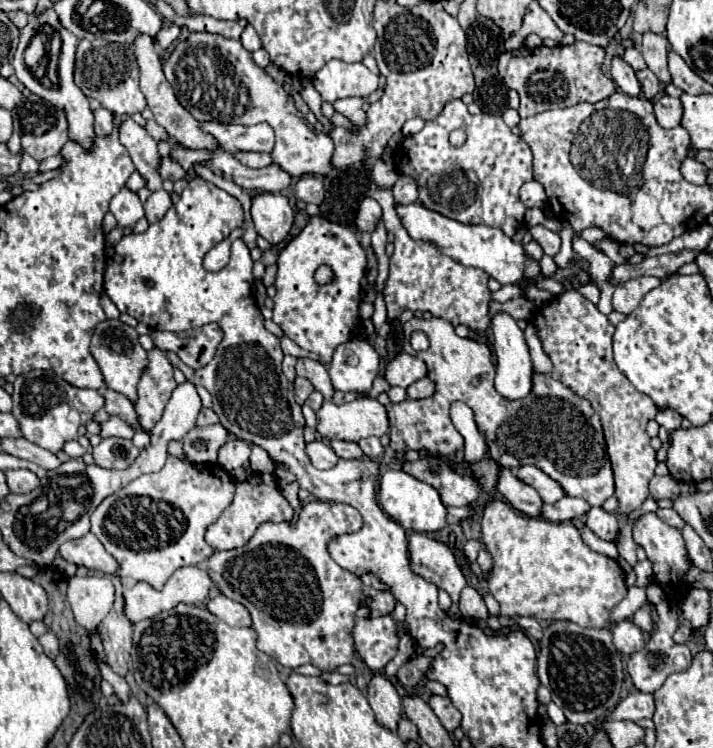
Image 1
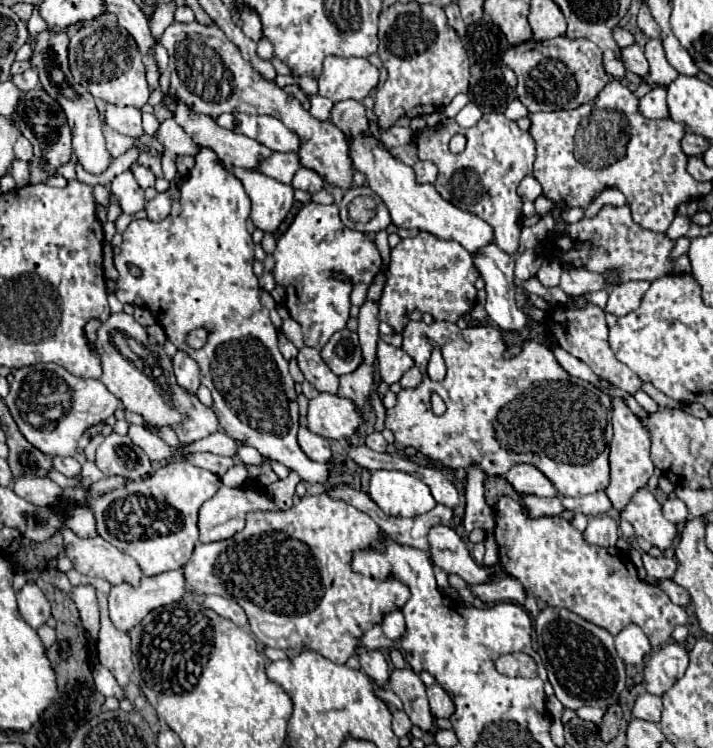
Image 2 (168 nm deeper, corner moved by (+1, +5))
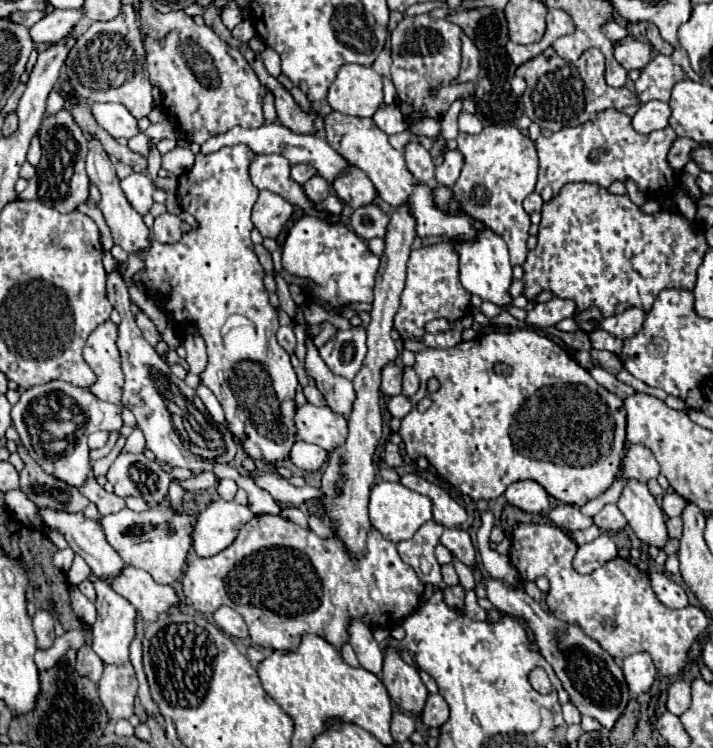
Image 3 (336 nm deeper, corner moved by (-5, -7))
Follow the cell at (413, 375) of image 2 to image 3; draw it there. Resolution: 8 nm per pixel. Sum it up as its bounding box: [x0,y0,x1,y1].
[403,366,419,396]

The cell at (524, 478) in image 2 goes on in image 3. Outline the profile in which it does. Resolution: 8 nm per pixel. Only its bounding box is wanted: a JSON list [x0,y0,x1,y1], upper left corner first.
[505,480,549,512]

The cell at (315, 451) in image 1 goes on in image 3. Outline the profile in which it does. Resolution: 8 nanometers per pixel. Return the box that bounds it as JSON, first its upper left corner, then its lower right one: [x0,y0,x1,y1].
[289,440,327,470]

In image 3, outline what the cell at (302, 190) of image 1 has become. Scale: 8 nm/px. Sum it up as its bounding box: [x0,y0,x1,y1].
[303,174,331,202]

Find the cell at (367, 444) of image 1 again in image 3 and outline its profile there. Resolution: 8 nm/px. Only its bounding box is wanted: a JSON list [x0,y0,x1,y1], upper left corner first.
[385,444,403,468]

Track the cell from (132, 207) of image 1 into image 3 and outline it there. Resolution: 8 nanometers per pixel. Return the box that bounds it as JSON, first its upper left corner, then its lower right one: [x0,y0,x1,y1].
[121,174,153,214]

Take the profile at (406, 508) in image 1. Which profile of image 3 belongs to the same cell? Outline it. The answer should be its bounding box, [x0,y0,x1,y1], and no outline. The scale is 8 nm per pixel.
[369,482,431,542]

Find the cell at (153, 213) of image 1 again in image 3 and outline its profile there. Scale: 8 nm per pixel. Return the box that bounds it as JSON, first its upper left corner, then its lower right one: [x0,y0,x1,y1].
[151,214,183,244]

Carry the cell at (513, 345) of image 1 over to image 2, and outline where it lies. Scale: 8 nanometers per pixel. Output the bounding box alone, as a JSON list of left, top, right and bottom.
[473,244,527,334]

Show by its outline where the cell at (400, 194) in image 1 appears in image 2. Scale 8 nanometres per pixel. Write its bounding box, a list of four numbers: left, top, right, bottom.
[413,162,437,184]

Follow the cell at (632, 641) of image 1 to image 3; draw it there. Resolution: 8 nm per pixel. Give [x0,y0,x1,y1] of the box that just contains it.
[623,652,657,694]

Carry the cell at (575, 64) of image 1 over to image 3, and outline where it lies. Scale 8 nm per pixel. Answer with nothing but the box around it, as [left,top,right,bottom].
[517,48,641,132]

